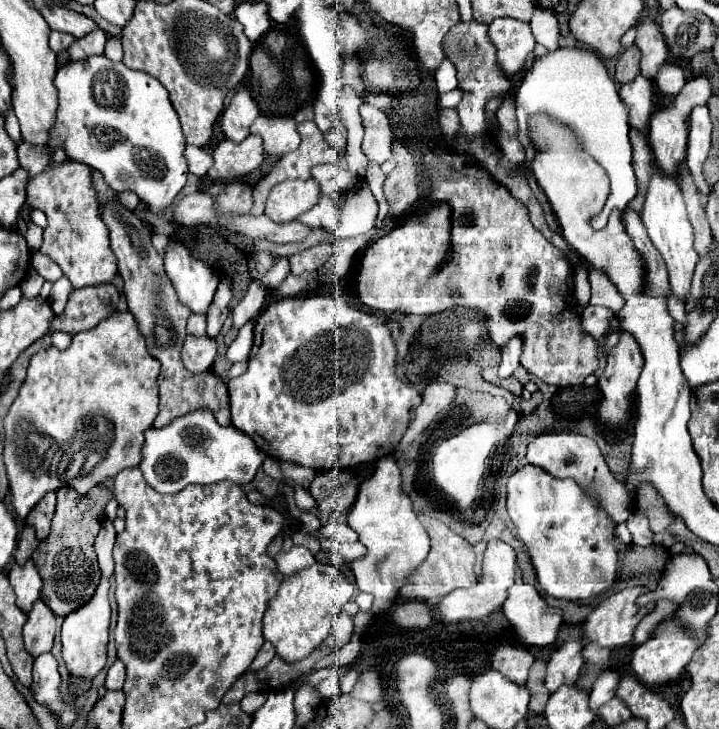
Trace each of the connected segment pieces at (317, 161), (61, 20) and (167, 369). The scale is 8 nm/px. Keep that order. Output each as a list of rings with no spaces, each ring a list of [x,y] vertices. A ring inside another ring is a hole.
[[[313,121],[301,123],[299,135],[301,135],[301,145],[293,153],[283,155],[281,161],[271,169],[271,173],[265,175],[255,185],[255,191],[253,191],[255,207],[251,211],[253,215],[263,215],[265,199],[277,183],[287,181],[287,179],[309,179],[311,167],[339,161],[337,151],[325,141],[323,133],[317,129],[317,125]]]
[[[43,7],[41,15],[53,31],[71,33],[73,37],[83,37],[89,35],[93,29],[101,29],[93,19],[65,7]]]
[[[91,169],[93,173],[93,185],[97,185],[97,197],[101,197],[101,219],[109,225],[109,239],[111,239],[111,249],[117,257],[117,267],[119,275],[125,281],[125,295],[127,295],[127,305],[129,311],[133,313],[139,331],[143,333],[147,341],[149,353],[161,361],[161,373],[159,373],[159,413],[155,417],[153,427],[163,427],[171,423],[175,417],[181,417],[189,411],[207,407],[215,413],[217,423],[221,425],[231,425],[229,417],[229,391],[227,385],[213,373],[205,371],[201,375],[185,373],[185,367],[181,363],[181,345],[185,341],[185,323],[191,311],[179,303],[177,293],[165,275],[163,269],[163,259],[151,245],[151,231],[137,219],[137,215],[131,209],[121,209],[117,205],[117,193],[105,185],[105,179],[101,173]]]

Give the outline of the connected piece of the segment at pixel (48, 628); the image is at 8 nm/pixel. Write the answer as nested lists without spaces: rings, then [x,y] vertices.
[[[39,599],[33,609],[27,613],[27,623],[23,627],[25,649],[33,657],[51,651],[55,639],[55,615],[53,611]]]

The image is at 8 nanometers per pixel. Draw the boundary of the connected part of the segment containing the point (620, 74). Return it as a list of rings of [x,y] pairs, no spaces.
[[[631,45],[629,49],[625,49],[615,65],[615,79],[619,83],[633,81],[635,75],[639,73],[639,59],[641,59],[641,51],[637,49],[637,45]]]

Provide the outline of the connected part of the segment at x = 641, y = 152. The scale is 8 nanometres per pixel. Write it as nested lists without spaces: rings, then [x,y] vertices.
[[[631,129],[631,145],[633,145],[633,169],[637,177],[637,197],[629,203],[631,209],[641,211],[645,201],[645,189],[649,183],[649,163],[651,163],[651,149],[647,145],[647,139],[641,131]]]

